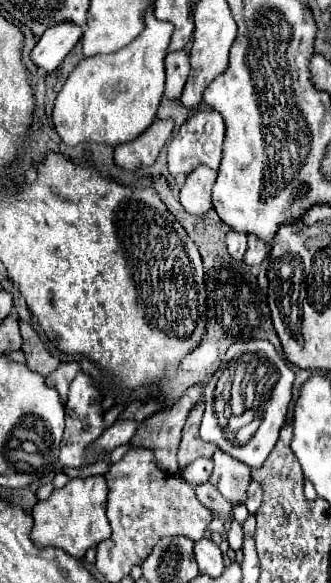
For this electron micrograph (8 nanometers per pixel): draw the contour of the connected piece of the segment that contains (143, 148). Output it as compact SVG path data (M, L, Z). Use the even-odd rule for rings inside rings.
M155 120L143 136L115 146L115 164L123 170L137 170L143 166L151 166L163 148L163 144L169 140L173 132L171 120Z

